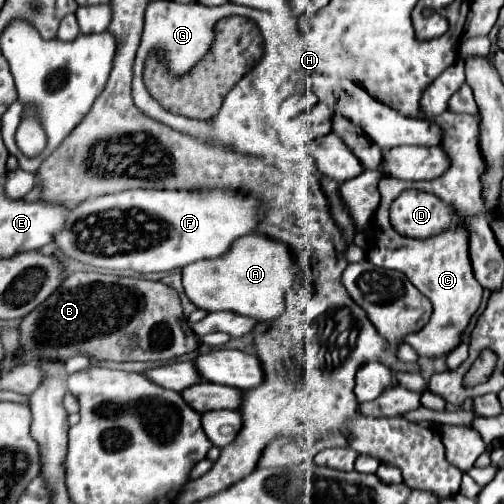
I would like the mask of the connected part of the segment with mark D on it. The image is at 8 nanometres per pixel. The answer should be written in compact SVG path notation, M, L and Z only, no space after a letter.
M405 190L393 204L389 220L397 232L413 238L429 238L449 228L453 216L435 196L419 190Z

